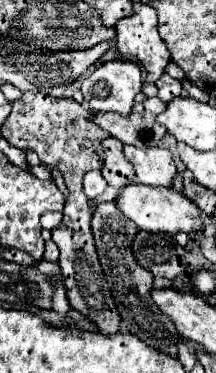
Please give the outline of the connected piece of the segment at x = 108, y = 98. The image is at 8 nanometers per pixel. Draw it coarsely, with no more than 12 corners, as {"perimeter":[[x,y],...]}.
{"perimeter":[[108,60],[82,82],[88,110],[130,114],[140,66]]}

